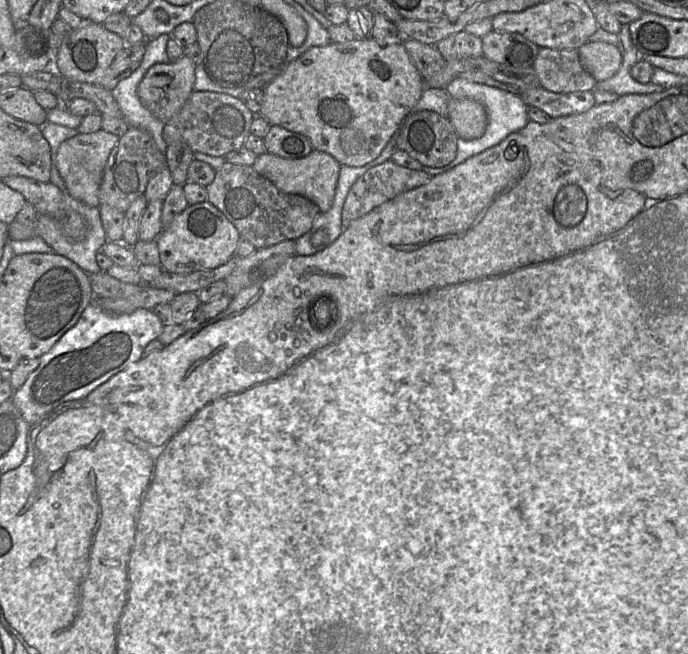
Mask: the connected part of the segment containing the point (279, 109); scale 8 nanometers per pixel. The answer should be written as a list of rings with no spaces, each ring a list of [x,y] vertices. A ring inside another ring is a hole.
[[[370,37],[355,38],[353,41],[346,43],[329,42],[326,45],[315,46],[308,49],[304,54],[290,62],[286,68],[263,89],[263,104],[259,115],[266,119],[270,125],[281,126],[291,132],[306,136],[310,140],[314,150],[330,154],[342,166],[362,167],[375,160],[381,154],[404,117],[420,100],[424,88],[425,82],[413,64],[402,41],[381,43]]]

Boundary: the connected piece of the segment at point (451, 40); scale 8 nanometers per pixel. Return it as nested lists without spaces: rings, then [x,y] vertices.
[[[465,31],[449,35],[435,44],[435,47],[446,62],[483,55],[481,38]]]

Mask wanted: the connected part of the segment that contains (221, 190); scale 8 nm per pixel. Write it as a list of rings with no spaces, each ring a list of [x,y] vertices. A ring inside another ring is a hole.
[[[226,162],[212,183],[206,186],[207,201],[217,207],[244,237],[257,249],[285,240],[296,240],[312,228],[320,214],[319,207],[308,198],[280,191],[253,166]]]

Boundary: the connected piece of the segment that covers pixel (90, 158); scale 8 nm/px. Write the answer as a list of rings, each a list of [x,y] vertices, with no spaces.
[[[100,129],[92,133],[78,133],[63,141],[57,151],[57,168],[69,193],[77,200],[93,207],[100,206],[99,190],[109,155],[120,137]]]

